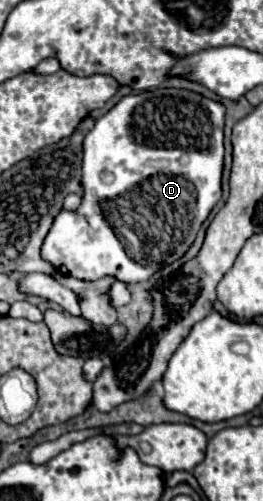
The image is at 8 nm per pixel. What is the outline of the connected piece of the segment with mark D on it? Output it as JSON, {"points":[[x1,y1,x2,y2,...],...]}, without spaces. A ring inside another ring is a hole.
{"points":[[157,88,141,94,129,94,121,98,105,116,95,122,95,128,83,140,83,164,81,164,81,186,83,198,81,206,75,212,59,212,53,220,49,234,41,246,41,258,53,264,53,268,65,276,73,276,79,280,99,280,103,276,113,276,125,284,139,284,147,282,157,270,173,264,179,260,195,242,201,224,207,220,213,206,221,200,221,176,223,176,223,118,225,108,219,102,213,102,201,94,179,90,179,88]]}

